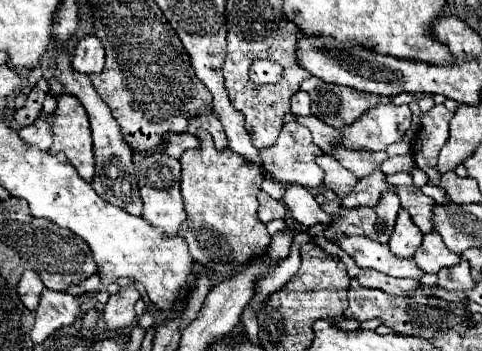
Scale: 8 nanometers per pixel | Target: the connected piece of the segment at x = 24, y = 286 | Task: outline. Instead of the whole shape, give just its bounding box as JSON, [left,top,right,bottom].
[16,270,44,312]

